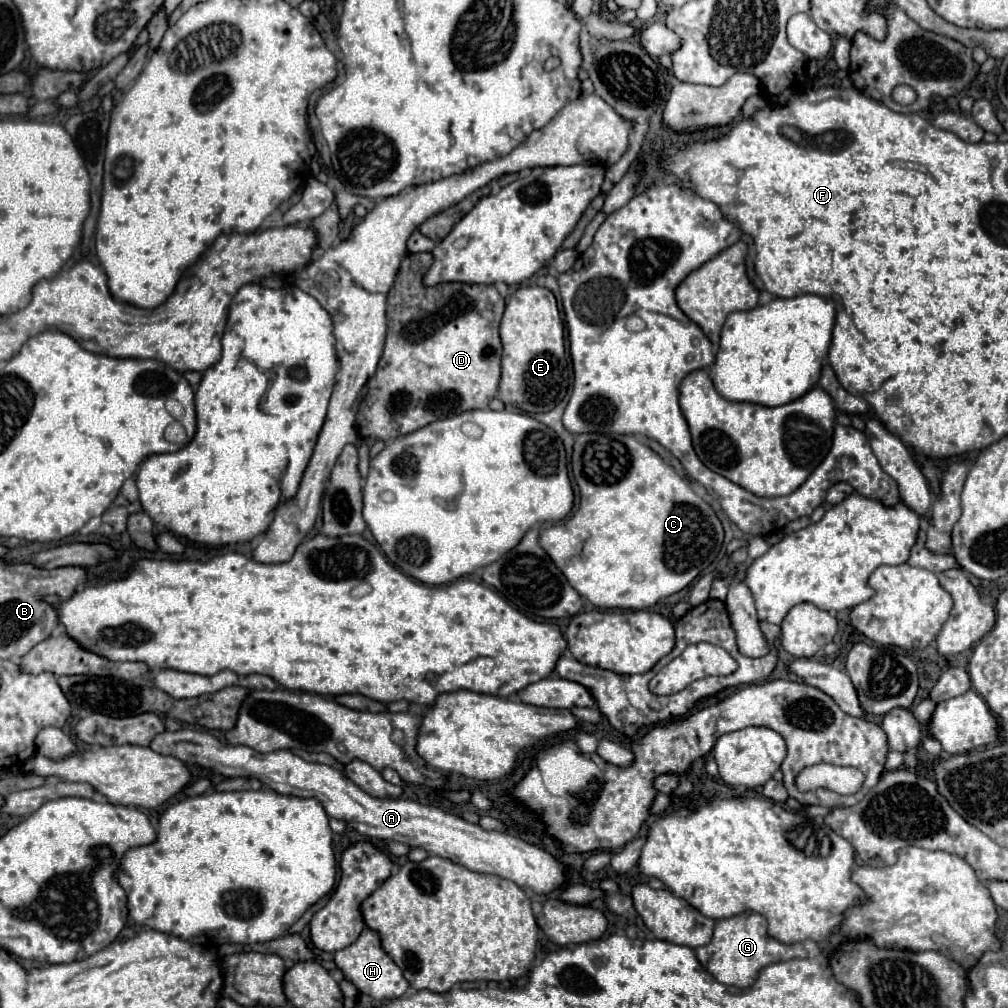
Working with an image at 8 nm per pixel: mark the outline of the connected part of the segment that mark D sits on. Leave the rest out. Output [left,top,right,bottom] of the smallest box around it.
[355,252,505,440]

